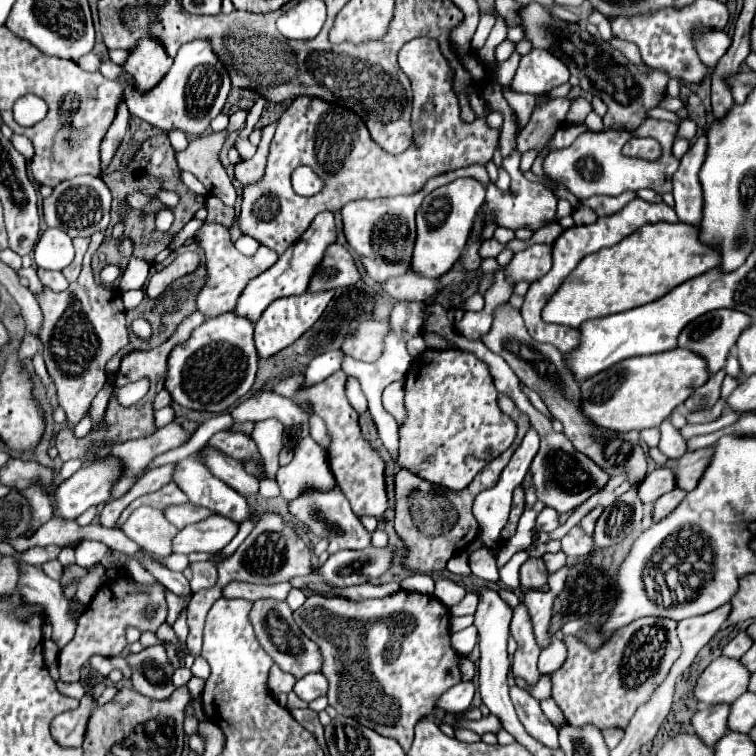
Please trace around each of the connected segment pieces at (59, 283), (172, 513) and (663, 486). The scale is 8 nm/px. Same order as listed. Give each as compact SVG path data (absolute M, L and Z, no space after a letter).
M37 268L37 274L39 274L41 284L47 284L55 292L61 292L69 286L69 282L65 280L65 276L61 272L49 272L49 270L43 270L43 268Z
M187 502L187 504L181 504L181 506L171 506L163 514L177 528L185 528L189 524L197 524L197 522L213 516L215 512L207 512L207 508L199 508L199 506L193 506L193 504Z
M657 468L651 474L645 476L645 480L637 486L637 496L639 500L643 500L643 504L655 502L659 496L671 492L675 488L675 476L671 468Z

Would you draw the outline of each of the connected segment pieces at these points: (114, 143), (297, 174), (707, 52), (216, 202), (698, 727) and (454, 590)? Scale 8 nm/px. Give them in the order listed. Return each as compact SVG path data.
M125 104L119 106L119 112L117 112L117 118L115 122L111 124L111 128L107 130L103 142L101 142L101 172L111 164L123 136L125 136L125 130L129 126L129 110Z
M299 166L293 172L293 190L299 192L307 192L307 194L317 194L319 190L323 190L323 180L309 170L307 166Z
M705 30L703 38L699 36L697 40L697 52L707 66L709 64L715 66L729 46L731 46L731 38L725 32L717 32L717 30Z
M209 196L207 198L207 202L205 202L205 206L207 206L207 222L219 222L219 224L223 224L223 226L233 226L233 222L235 222L235 212L233 212L233 208L229 208L229 206L225 206L219 198L215 198L215 196Z
M727 704L707 706L691 718L693 732L703 740L703 744L713 748L719 742L719 738L727 732L727 716L729 716Z
M441 578L437 580L435 584L435 598L439 598L447 608L449 606L455 606L457 602L461 602L465 596L465 588L455 584L453 580L447 580L447 578Z

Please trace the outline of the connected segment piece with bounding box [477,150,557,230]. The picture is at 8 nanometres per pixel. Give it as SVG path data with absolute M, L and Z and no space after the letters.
M515 150L509 158L503 160L503 168L509 172L511 176L511 186L507 190L507 194L499 188L487 188L487 196L483 206L479 208L477 216L485 222L485 224L495 224L495 226L503 226L503 228L529 228L529 230L539 230L541 226L553 222L555 218L555 208L557 208L557 198L553 196L553 192L539 182L529 182L521 172L519 172L519 152Z

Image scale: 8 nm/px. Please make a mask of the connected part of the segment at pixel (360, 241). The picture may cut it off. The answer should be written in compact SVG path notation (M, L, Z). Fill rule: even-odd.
M473 164L469 168L459 168L449 174L441 174L431 178L423 190L411 196L395 196L395 198L379 198L379 200L355 200L347 202L341 208L341 218L343 218L343 234L347 238L347 244L355 250L359 256L365 272L381 282L387 280L389 276L401 276L409 272L409 262L411 262L411 252L413 252L413 242L415 242L415 212L421 206L423 198L431 194L435 188L449 184L461 176L469 176L473 180L479 180L481 184L489 182L487 170L479 164Z

